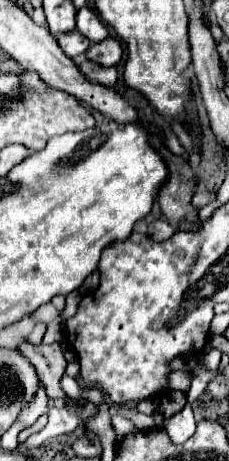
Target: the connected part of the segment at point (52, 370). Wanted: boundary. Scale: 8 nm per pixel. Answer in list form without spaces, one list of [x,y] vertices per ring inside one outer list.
[[[21,341],[19,351],[37,369],[37,375],[45,383],[45,389],[47,389],[49,397],[63,399],[67,409],[75,409],[75,407],[87,403],[85,399],[69,399],[65,395],[65,391],[61,389],[61,377],[65,375],[67,359],[63,357],[63,351],[61,351],[59,343],[53,343],[53,345],[43,345],[43,343],[41,345],[31,345],[27,341]]]

